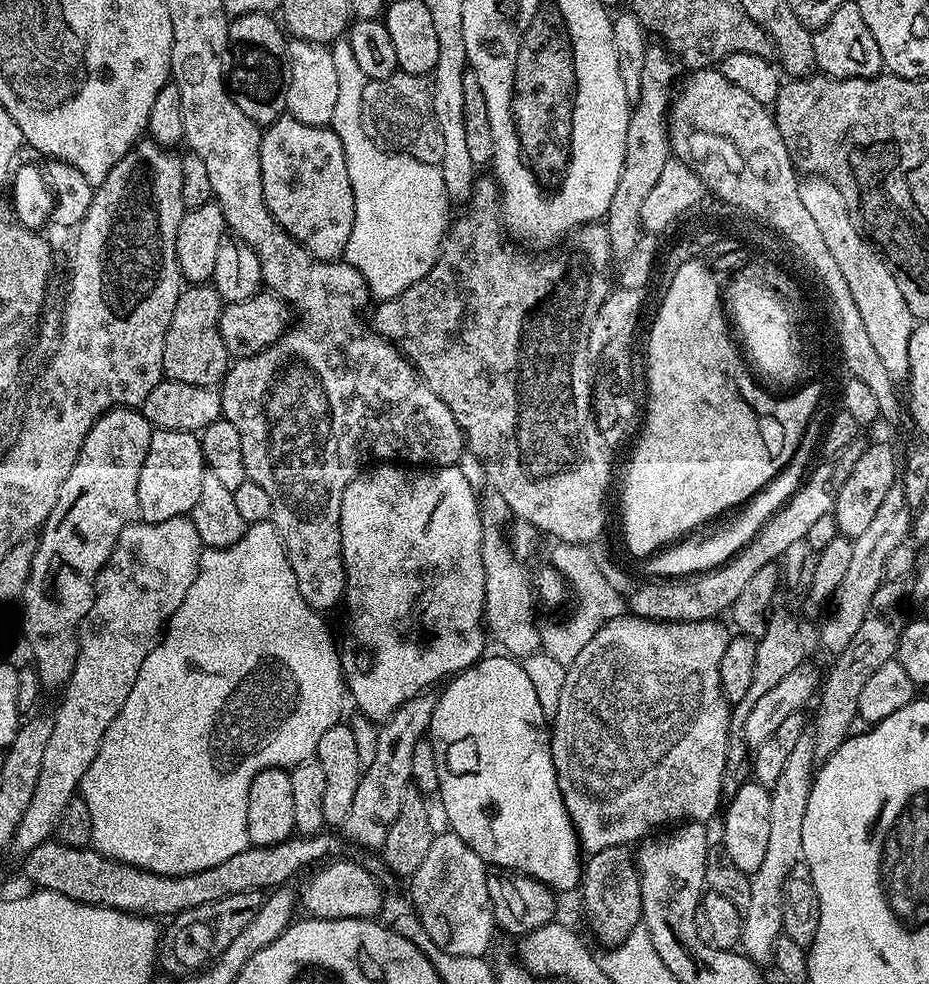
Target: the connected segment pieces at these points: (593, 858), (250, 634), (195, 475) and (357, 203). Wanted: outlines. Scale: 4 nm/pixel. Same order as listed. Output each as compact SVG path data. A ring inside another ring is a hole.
M610 846L606 850L598 850L587 857L582 868L582 883L578 892L584 895L588 924L604 946L620 944L642 924L640 874L636 870L633 853L628 851L624 846Z
M271 522L247 525L244 536L238 538L234 546L201 551L200 569L190 590L186 590L186 598L168 620L160 643L146 655L130 698L126 698L120 713L114 722L110 722L102 738L102 746L98 746L98 754L94 754L94 762L90 762L86 774L80 779L78 794L90 809L91 847L95 851L112 860L145 868L147 872L157 872L160 876L186 876L218 866L226 862L226 858L234 858L234 854L249 847L246 806L250 798L250 782L263 768L291 770L297 764L313 759L322 734L342 720L340 711L344 708L344 700L346 704L346 685L344 670L340 666L340 652L337 645L335 648L331 644L331 634L324 628L316 628L316 619L317 613L298 590L298 578L294 578L294 570L286 558L278 530ZM284 680L288 684L296 683L296 705L284 704Z
M157 428L150 438L150 450L146 450L146 462L142 462L142 470L138 474L138 510L139 519L145 524L166 522L170 518L188 516L194 502L198 502L198 493L202 491L202 478L206 471L200 437L195 432L182 430L166 430Z
M341 38L331 45L334 67L338 73L338 98L334 105L331 127L342 142L346 154L346 170L350 170L350 182L354 190L354 226L350 230L350 242L346 242L343 259L362 274L368 283L368 291L377 301L389 300L402 290L414 286L434 266L440 257L444 237L450 227L446 194L446 182L435 164L427 164L399 152L379 148L366 134L362 126L362 90L366 90L369 79L362 74L358 62L354 62L354 50L350 50L347 38Z

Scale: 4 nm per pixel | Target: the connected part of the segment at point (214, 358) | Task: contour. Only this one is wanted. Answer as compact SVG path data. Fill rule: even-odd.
M211 283L194 284L181 291L166 330L166 346L162 346L162 370L167 379L207 388L216 388L223 381L230 357L220 333L221 307L220 295Z

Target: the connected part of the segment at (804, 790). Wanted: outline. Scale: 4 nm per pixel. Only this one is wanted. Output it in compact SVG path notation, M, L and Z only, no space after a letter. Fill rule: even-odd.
M808 734L800 736L778 782L774 782L770 789L770 839L766 845L766 854L762 857L762 866L758 866L758 870L751 873L750 906L742 910L744 925L739 942L744 955L761 966L771 961L774 942L778 942L783 933L784 883L792 867L801 863L804 855L802 818L806 818L806 802L810 798L814 779L813 750L812 736Z

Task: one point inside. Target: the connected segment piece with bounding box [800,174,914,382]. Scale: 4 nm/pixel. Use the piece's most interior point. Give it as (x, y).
(888, 321)

